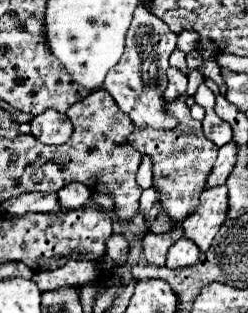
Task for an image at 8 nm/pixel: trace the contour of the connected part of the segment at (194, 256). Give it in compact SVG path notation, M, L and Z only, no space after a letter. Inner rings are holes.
M179 239L167 253L167 267L187 267L197 263L199 259L199 249L191 239Z

